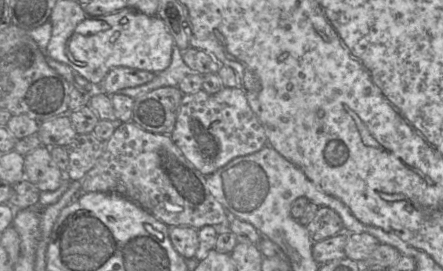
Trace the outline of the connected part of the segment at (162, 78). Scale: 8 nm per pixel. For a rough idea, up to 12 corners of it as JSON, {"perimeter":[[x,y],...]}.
{"perimeter":[[174,45],[171,63],[153,80],[117,93],[135,99],[160,87],[178,86],[192,70]]}

